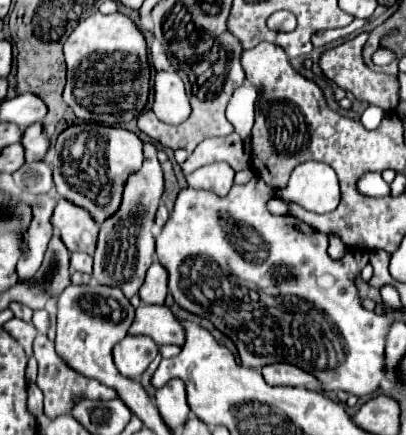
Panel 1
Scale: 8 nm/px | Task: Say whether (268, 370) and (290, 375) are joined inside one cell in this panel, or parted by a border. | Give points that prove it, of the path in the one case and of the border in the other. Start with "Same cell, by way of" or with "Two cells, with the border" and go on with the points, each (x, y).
Same cell, by way of (282, 379)

